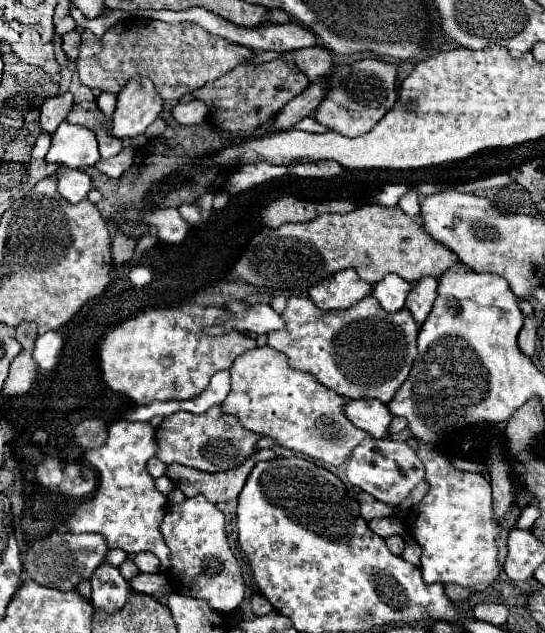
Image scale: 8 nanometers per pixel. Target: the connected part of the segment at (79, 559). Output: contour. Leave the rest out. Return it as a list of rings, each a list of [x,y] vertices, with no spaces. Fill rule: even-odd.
[[[51,533],[39,541],[35,541],[25,553],[23,553],[23,569],[25,573],[37,581],[43,587],[59,589],[59,591],[75,591],[75,587],[81,583],[81,579],[91,579],[93,571],[103,563],[107,553],[105,539],[99,533]]]

